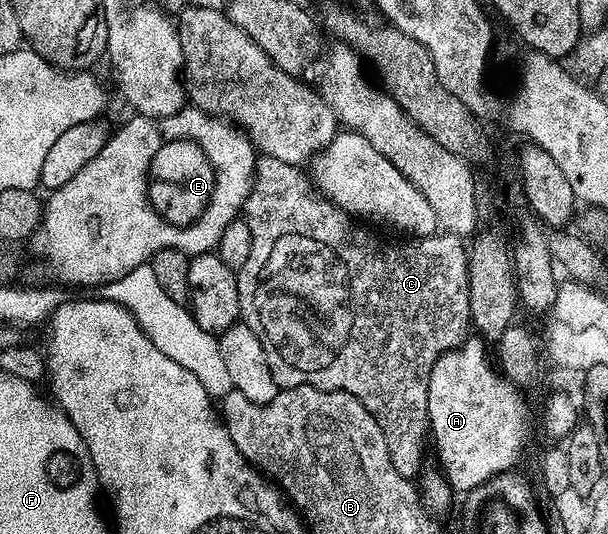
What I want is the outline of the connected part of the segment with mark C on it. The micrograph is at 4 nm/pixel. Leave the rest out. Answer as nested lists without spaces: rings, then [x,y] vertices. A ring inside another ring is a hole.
[[[257,155],[256,157],[256,171],[252,178],[252,191],[249,192],[248,197],[244,200],[244,206],[242,209],[242,219],[244,219],[248,225],[250,226],[250,236],[256,236],[256,248],[250,248],[250,258],[246,258],[246,266],[242,266],[236,272],[236,281],[238,282],[238,294],[244,294],[246,298],[250,296],[250,280],[254,282],[254,278],[256,278],[256,274],[258,274],[258,270],[260,270],[260,266],[264,264],[264,260],[266,260],[266,256],[270,256],[270,262],[272,262],[272,266],[268,266],[268,274],[274,274],[274,278],[272,278],[272,286],[270,284],[266,284],[262,290],[260,290],[260,296],[258,296],[258,300],[260,300],[260,308],[264,308],[264,316],[276,316],[276,320],[264,320],[264,326],[266,326],[266,330],[268,330],[268,334],[272,336],[272,340],[276,342],[274,346],[274,350],[280,350],[280,348],[292,348],[292,344],[288,344],[288,340],[284,340],[284,344],[280,344],[280,336],[292,336],[292,332],[308,332],[308,328],[332,328],[332,332],[320,332],[320,336],[328,336],[328,340],[336,340],[336,344],[344,344],[344,340],[348,340],[348,344],[352,344],[352,352],[344,352],[342,354],[342,358],[346,358],[346,362],[348,360],[362,360],[362,362],[366,362],[366,364],[362,364],[362,366],[352,366],[352,368],[344,368],[344,360],[338,360],[338,366],[342,364],[342,368],[332,368],[325,367],[325,369],[321,369],[321,371],[315,372],[303,372],[302,370],[296,368],[296,366],[291,365],[287,361],[287,358],[283,358],[283,355],[277,355],[277,353],[273,351],[266,350],[264,351],[266,354],[266,361],[268,361],[270,370],[273,372],[273,380],[277,383],[277,386],[280,390],[285,388],[297,388],[298,386],[302,386],[303,384],[309,384],[310,386],[314,386],[315,388],[321,388],[322,390],[326,390],[327,392],[348,392],[354,398],[358,398],[362,402],[362,406],[366,406],[366,410],[370,410],[370,414],[374,418],[374,422],[378,422],[378,426],[382,430],[382,434],[386,438],[386,446],[390,450],[390,462],[394,462],[394,470],[398,470],[398,474],[400,476],[406,476],[409,478],[415,477],[415,472],[420,468],[420,455],[424,452],[424,440],[426,444],[426,437],[429,435],[430,429],[428,427],[428,387],[430,386],[430,374],[432,373],[432,368],[438,362],[438,358],[442,355],[443,352],[448,352],[452,348],[457,348],[458,345],[463,344],[466,337],[470,332],[470,325],[472,323],[472,315],[470,314],[470,290],[468,289],[468,253],[466,251],[466,244],[461,237],[453,236],[451,234],[437,234],[435,236],[421,236],[419,238],[409,239],[407,242],[409,244],[399,244],[398,241],[392,240],[379,240],[378,237],[375,236],[372,232],[367,232],[365,225],[363,223],[357,222],[353,217],[349,216],[347,212],[344,212],[339,208],[336,204],[332,203],[330,200],[326,200],[321,198],[311,179],[307,175],[304,176],[299,167],[297,165],[291,164],[290,162],[282,162],[278,158],[270,158],[269,156]],[[288,312],[300,312],[300,316],[292,316],[292,320],[288,320]],[[296,320],[308,320],[308,328],[296,328]]]

